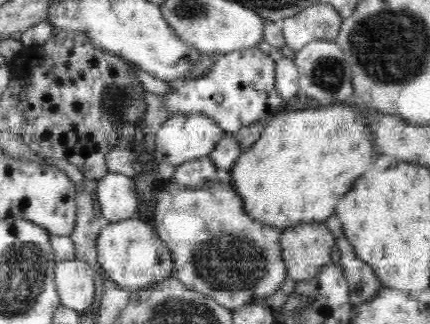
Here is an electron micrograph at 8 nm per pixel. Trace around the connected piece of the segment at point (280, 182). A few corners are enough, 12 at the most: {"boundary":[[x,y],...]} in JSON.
{"boundary":[[355,106],[285,109],[226,178],[282,233],[379,157]]}

